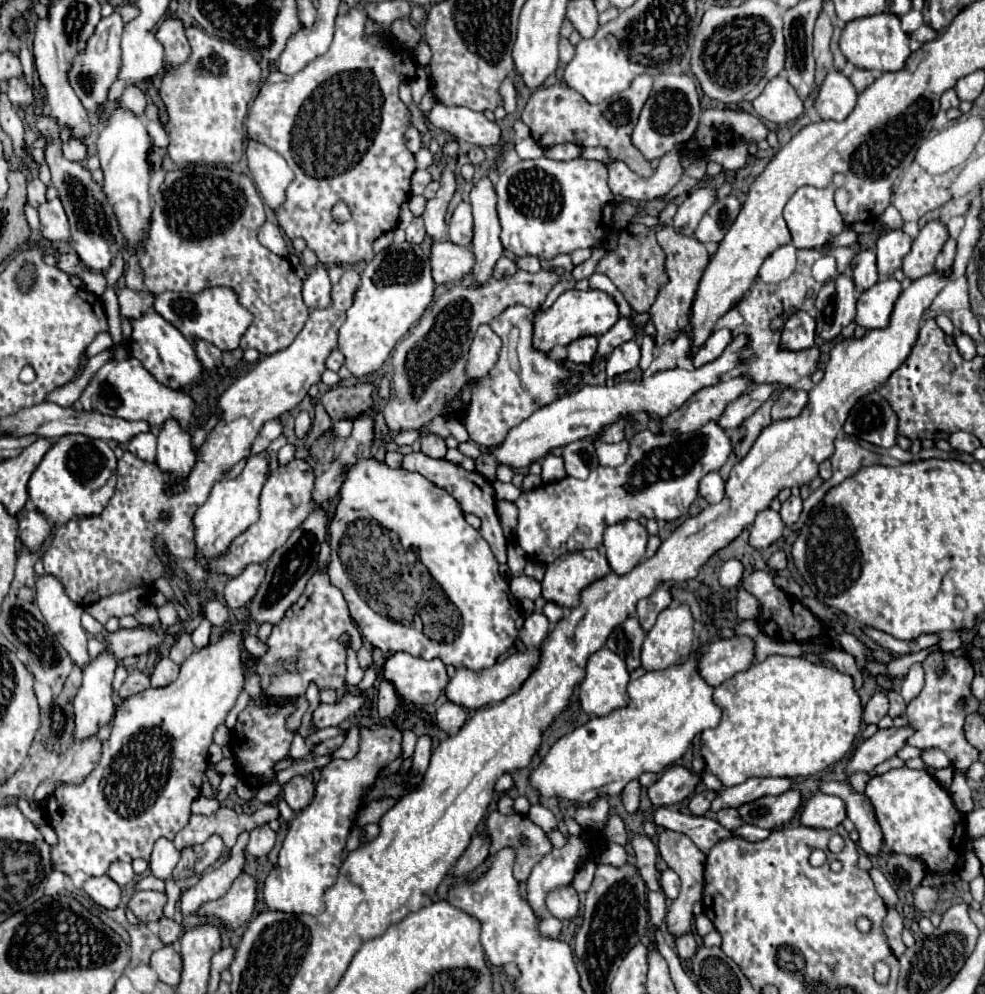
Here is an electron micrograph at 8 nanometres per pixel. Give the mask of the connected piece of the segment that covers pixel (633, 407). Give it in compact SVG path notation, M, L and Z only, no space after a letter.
M736 335L732 343L726 347L726 351L712 363L684 371L684 369L668 369L668 371L658 371L650 377L634 379L634 381L624 381L616 383L612 387L600 385L600 387L590 387L584 385L580 389L574 389L572 393L564 395L562 399L552 401L550 405L534 411L526 421L510 429L506 441L490 453L482 453L482 457L476 461L476 471L480 471L486 479L494 481L496 479L496 467L498 465L510 465L510 467L528 467L530 463L546 457L550 449L564 447L568 443L600 435L606 427L618 423L620 419L632 419L636 413L644 411L648 415L656 415L658 419L668 417L676 409L680 409L696 391L704 387L712 387L720 381L722 375L730 373L734 367L740 365L742 353L748 347L748 335Z

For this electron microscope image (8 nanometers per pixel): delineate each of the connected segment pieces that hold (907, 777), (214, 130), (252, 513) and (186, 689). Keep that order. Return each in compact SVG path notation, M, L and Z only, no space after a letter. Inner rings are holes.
M890 769L866 783L866 797L872 801L882 829L882 855L902 853L920 859L934 875L956 873L960 865L960 843L966 835L962 813L954 807L948 791L924 769Z
M186 27L186 37L192 47L188 63L166 73L160 83L160 97L170 117L168 155L176 165L232 165L242 157L244 121L248 103L260 85L260 65L248 51L212 37L200 27Z
M266 451L252 455L246 459L244 469L238 477L218 481L214 483L206 503L196 511L194 525L196 525L196 551L204 557L218 557L228 549L228 545L244 533L252 523L258 521L260 509L258 509L258 497L262 491L262 485L266 481L266 473L270 467L270 457Z
M228 631L224 633L216 643L210 643L198 651L194 651L180 667L180 677L166 685L166 687L160 687L160 689L154 689L150 687L148 691L142 691L140 695L134 695L132 699L126 699L124 703L120 703L116 707L116 717L112 721L112 735L110 739L102 745L102 759L98 763L98 767L90 773L90 777L74 787L74 785L60 785L52 797L46 801L46 817L48 817L48 823L50 827L56 831L58 835L58 845L52 847L52 863L54 863L54 869L66 873L66 875L72 875L74 871L84 871L86 875L104 875L110 867L110 863L114 861L128 861L132 863L134 859L142 857L142 859L150 859L150 853L152 853L152 847L156 843L156 839L160 837L166 837L166 839L174 839L176 831L180 831L180 827L184 827L184 823L188 823L190 819L190 805L192 801L200 795L200 785L202 785L202 777L206 773L206 767L208 767L208 747L212 745L212 735L216 731L218 725L224 723L228 711L234 707L238 695L242 693L242 687L244 687L244 661L242 661L242 655L244 655L244 639L240 633L236 631Z

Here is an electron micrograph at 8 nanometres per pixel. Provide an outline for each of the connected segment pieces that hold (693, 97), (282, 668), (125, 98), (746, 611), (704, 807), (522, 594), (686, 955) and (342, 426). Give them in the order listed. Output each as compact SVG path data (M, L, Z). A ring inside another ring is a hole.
M686 73L656 75L650 97L644 103L640 119L634 127L632 143L642 151L642 155L648 161L656 161L656 159L664 157L668 151L672 151L676 145L686 143L694 135L700 113L702 113L702 109L700 109L696 85L690 75L686 75Z
M326 569L322 573L316 573L308 585L304 595L288 609L288 615L274 627L270 639L268 639L268 653L264 657L258 659L258 675L262 681L262 693L270 699L270 701L284 701L290 697L300 697L306 693L310 681L316 681L320 689L340 689L344 687L344 675L346 675L346 647L340 643L340 635L342 633L354 633L354 651L358 651L362 647L362 637L356 629L356 625L352 623L352 617L348 613L346 601L342 597L342 591L338 587L332 587L332 583L326 577ZM292 653L302 657L300 669L296 667L288 667L288 661L292 659Z
M132 85L120 97L120 105L126 107L128 111L132 111L136 117L142 117L144 109L146 109L146 95L138 85Z
M738 589L738 597L736 597L736 613L738 619L754 619L758 615L758 599L752 597L746 589Z
M702 791L698 795L694 795L688 803L688 809L694 813L694 815L704 815L708 809L710 809L710 803L716 799L716 791Z
M524 577L524 579L512 579L510 581L510 589L512 589L512 595L516 599L538 599L540 597L540 583L530 579L530 577Z
M682 935L680 939L676 939L676 953L680 959L692 959L696 949L698 949L698 945L692 935Z
M332 421L332 433L334 433L334 437L338 437L338 439L348 439L350 437L350 433L352 433L352 421Z

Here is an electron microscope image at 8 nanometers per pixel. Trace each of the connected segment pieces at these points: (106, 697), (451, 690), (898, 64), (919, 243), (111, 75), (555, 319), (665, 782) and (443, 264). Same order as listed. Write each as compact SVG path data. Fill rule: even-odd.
M106 651L100 657L96 657L86 669L84 669L84 681L78 689L78 695L74 697L74 739L84 741L98 733L100 727L108 725L114 717L114 703L112 703L112 679L116 669L116 657Z
M524 651L524 653L514 653L508 659L504 659L502 663L492 665L490 669L482 669L482 671L472 671L472 669L456 669L456 675L450 679L448 687L446 687L446 697L456 703L462 705L466 709L480 709L484 705L490 703L498 703L502 699L506 699L508 695L516 693L522 683L528 679L528 675L538 667L540 663L540 651Z
M888 11L880 13L880 15L872 15L868 19L854 19L852 23L848 23L842 31L840 37L840 49L844 53L844 57L860 69L870 69L870 71L900 71L908 59L908 55L912 53L908 47L910 39L908 35L900 29L900 19Z
M928 221L922 229L920 235L912 241L912 249L910 253L904 257L904 265L902 271L906 273L906 277L920 279L928 273L934 271L934 261L938 257L938 253L942 251L944 243L948 241L948 229L942 221Z
M112 13L110 17L102 19L98 23L92 39L88 39L88 47L76 57L76 63L72 65L72 71L68 73L68 79L70 79L78 99L82 101L86 111L90 111L90 113L102 113L104 111L104 103L108 99L108 89L116 81L118 69L120 69L120 35L122 35L122 29L124 29L124 23L122 23L122 17L118 13Z
M568 289L552 303L552 307L534 309L532 347L536 351L540 351L540 353L550 353L550 349L556 347L556 345L568 345L568 343L572 343L572 341L576 341L580 337L586 337L586 335L602 335L618 319L620 319L618 307L604 291Z
M670 767L660 779L648 787L648 797L654 807L668 807L686 799L698 783L698 775L692 775L686 767Z
M452 241L434 243L432 247L432 275L440 283L456 283L466 279L474 267L474 253L468 247Z

